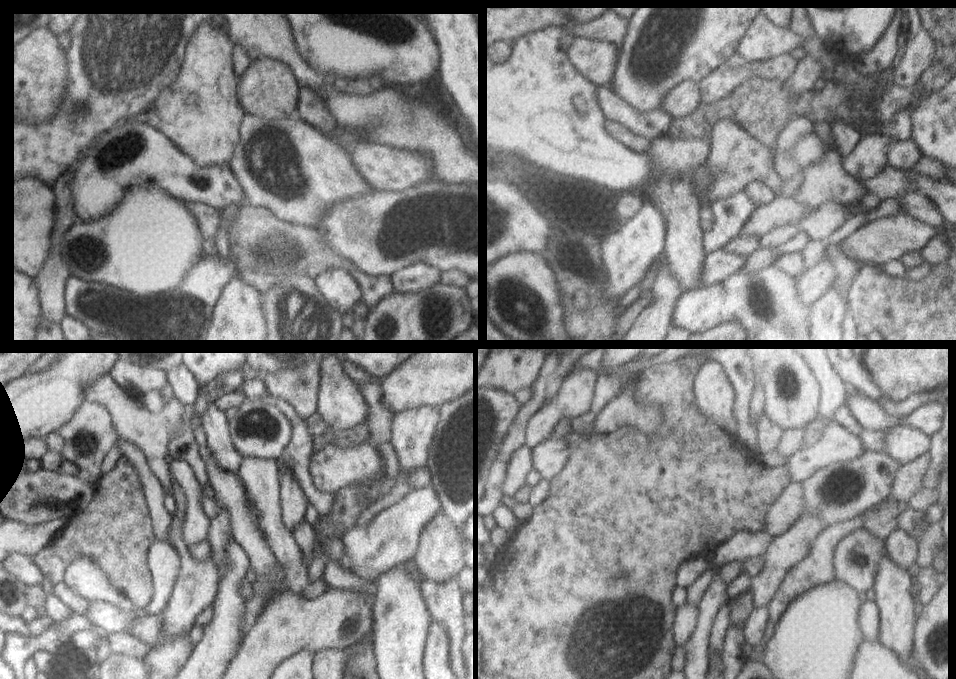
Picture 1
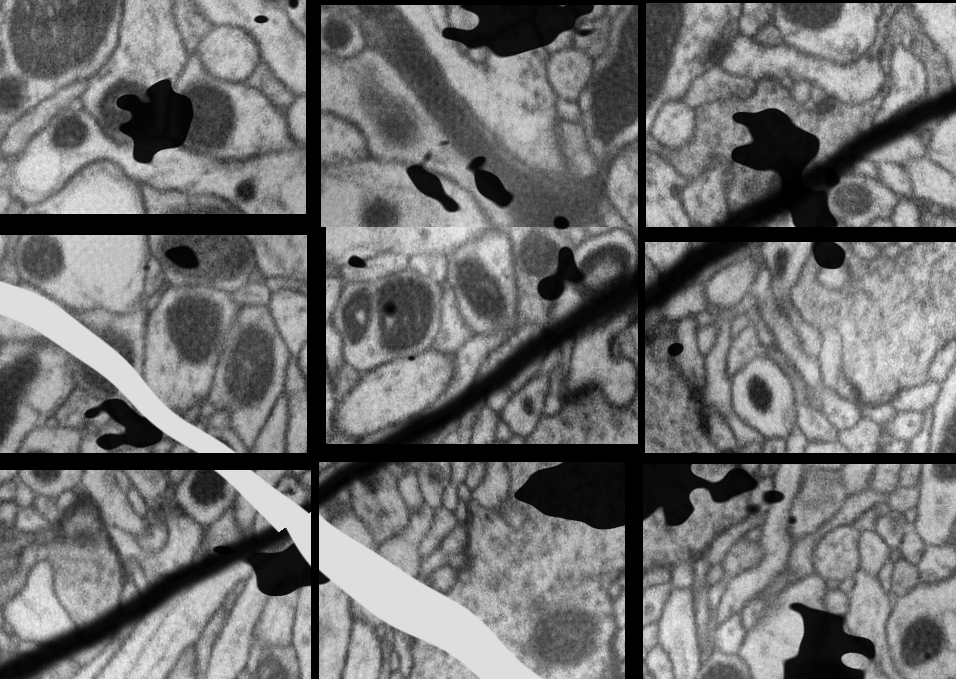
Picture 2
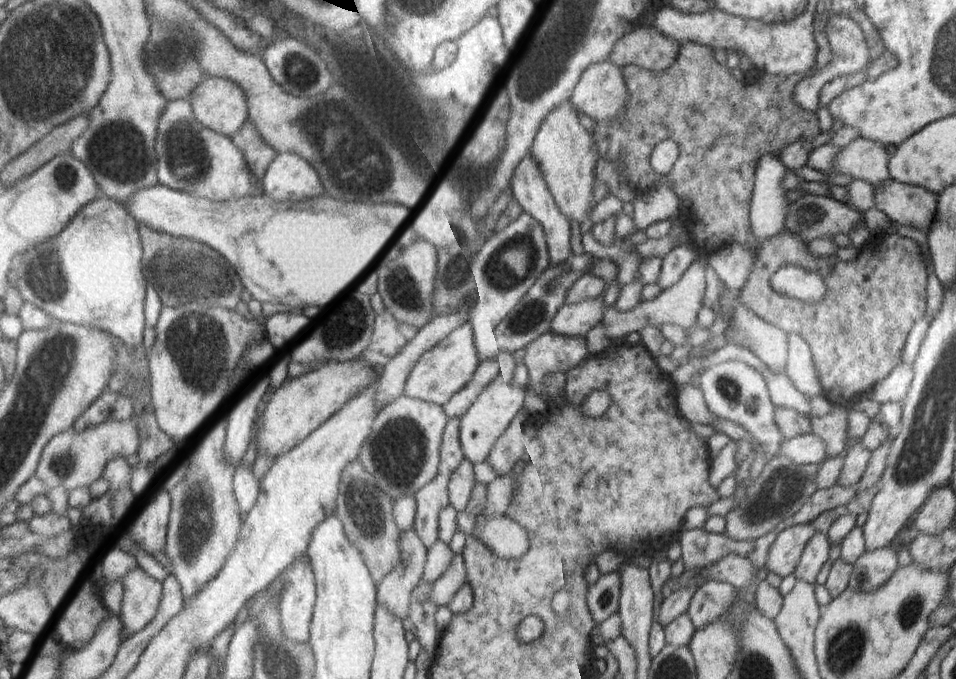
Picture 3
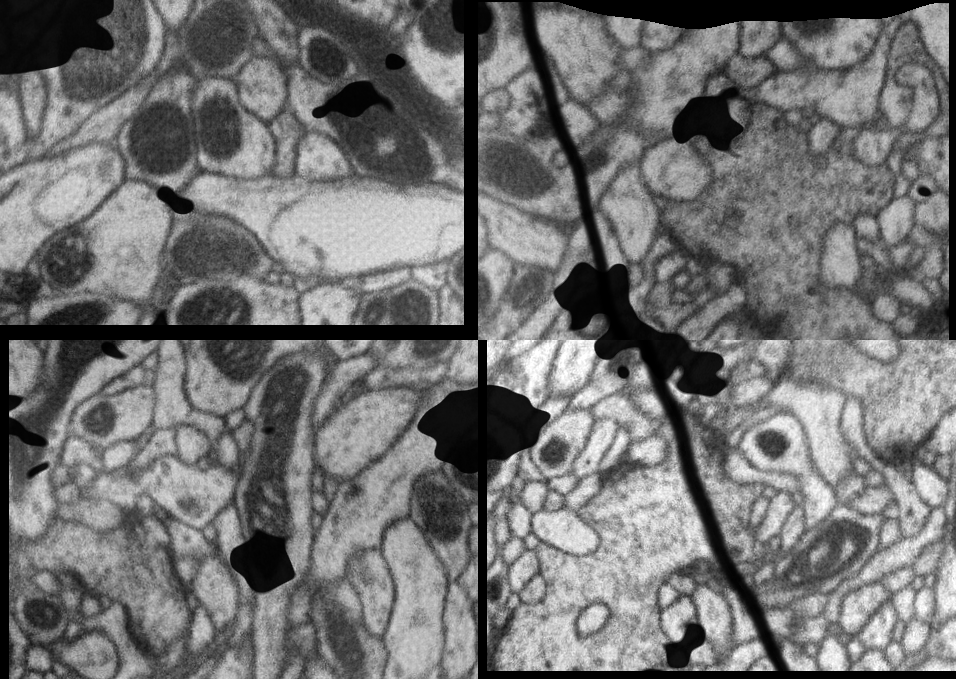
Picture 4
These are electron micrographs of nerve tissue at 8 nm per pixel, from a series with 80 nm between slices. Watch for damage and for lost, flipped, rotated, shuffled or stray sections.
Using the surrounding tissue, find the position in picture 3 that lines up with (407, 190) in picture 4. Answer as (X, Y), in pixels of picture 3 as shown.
(367, 210)

